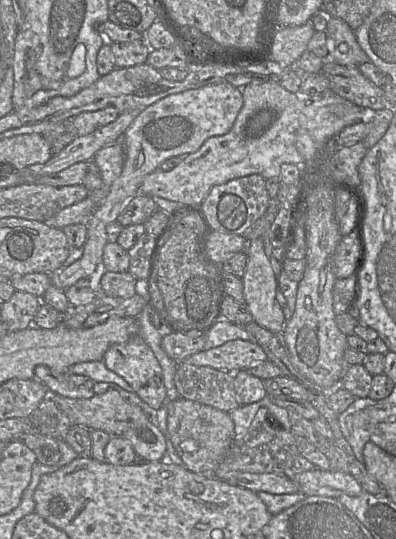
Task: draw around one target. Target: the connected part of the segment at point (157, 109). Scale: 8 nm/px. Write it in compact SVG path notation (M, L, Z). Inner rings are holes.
M219 83L203 86L196 89L169 95L142 110L127 128L121 138L125 151L125 162L121 175L113 182L109 193L93 213L87 224L87 240L82 247L82 256L66 268L51 275L51 282L61 290L66 290L81 279L89 279L96 272L107 272L103 269L103 250L108 243L106 228L117 218L128 202L140 193L140 185L145 176L159 169L167 159L175 156L186 156L194 153L204 142L215 136L228 133L243 106L242 88L237 88L229 83Z

